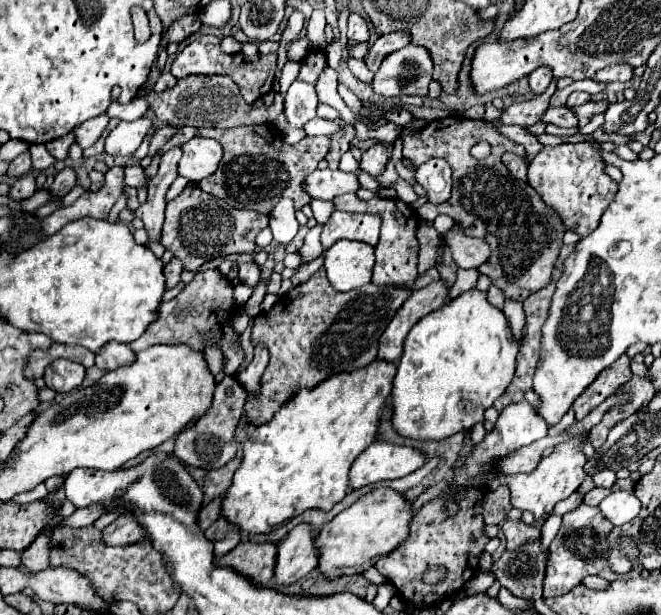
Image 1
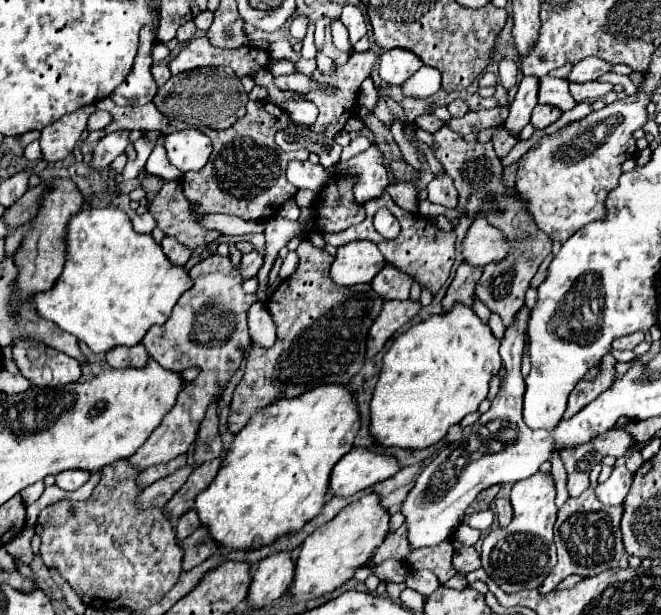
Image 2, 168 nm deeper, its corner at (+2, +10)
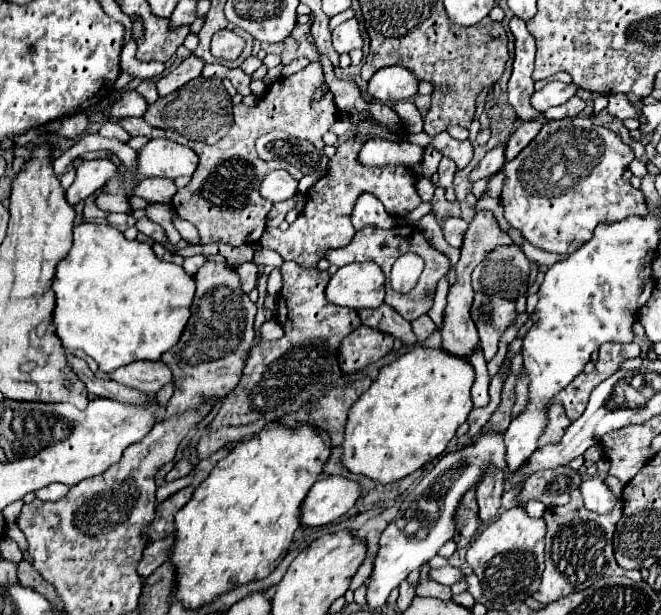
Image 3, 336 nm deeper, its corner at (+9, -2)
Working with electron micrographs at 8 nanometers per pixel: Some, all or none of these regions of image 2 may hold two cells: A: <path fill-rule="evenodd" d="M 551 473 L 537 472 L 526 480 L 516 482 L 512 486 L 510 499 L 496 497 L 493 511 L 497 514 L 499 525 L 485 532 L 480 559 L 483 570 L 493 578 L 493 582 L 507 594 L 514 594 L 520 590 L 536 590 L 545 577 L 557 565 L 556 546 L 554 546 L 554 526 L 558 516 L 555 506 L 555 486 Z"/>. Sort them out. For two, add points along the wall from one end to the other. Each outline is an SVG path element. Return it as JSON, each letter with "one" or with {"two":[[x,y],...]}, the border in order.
{"A":{"two":[[510,499],[512,517],[505,525],[499,525]]}}

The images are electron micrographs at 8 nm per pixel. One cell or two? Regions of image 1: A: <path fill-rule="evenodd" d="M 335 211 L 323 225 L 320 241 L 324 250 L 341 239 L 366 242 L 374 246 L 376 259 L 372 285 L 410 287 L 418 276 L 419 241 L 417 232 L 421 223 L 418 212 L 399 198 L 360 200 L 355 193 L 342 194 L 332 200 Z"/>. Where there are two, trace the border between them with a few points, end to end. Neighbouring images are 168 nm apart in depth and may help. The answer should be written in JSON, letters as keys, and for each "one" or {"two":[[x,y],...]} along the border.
{"A":{"two":[[335,210],[376,214],[380,222],[378,240],[374,247]]}}

